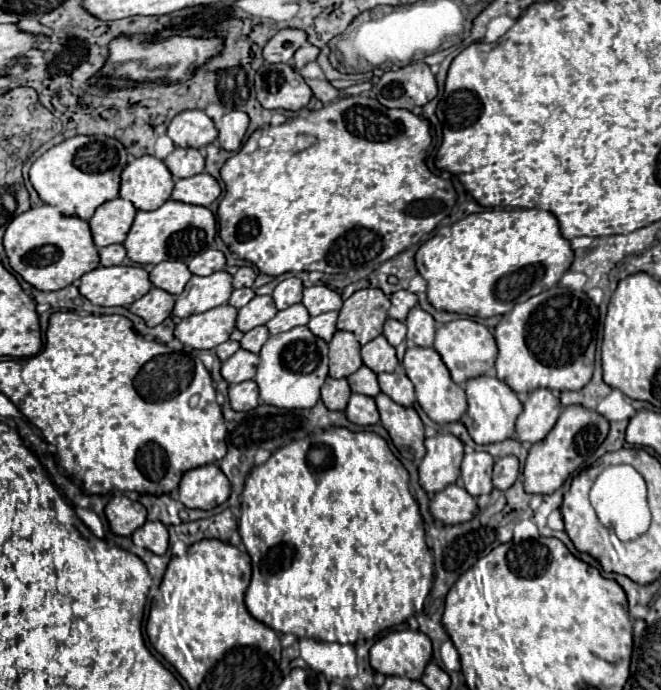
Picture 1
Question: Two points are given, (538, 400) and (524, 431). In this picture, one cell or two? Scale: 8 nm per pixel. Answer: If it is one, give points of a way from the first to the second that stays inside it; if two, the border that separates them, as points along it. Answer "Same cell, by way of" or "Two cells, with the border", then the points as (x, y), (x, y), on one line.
Same cell, by way of (529, 413)

